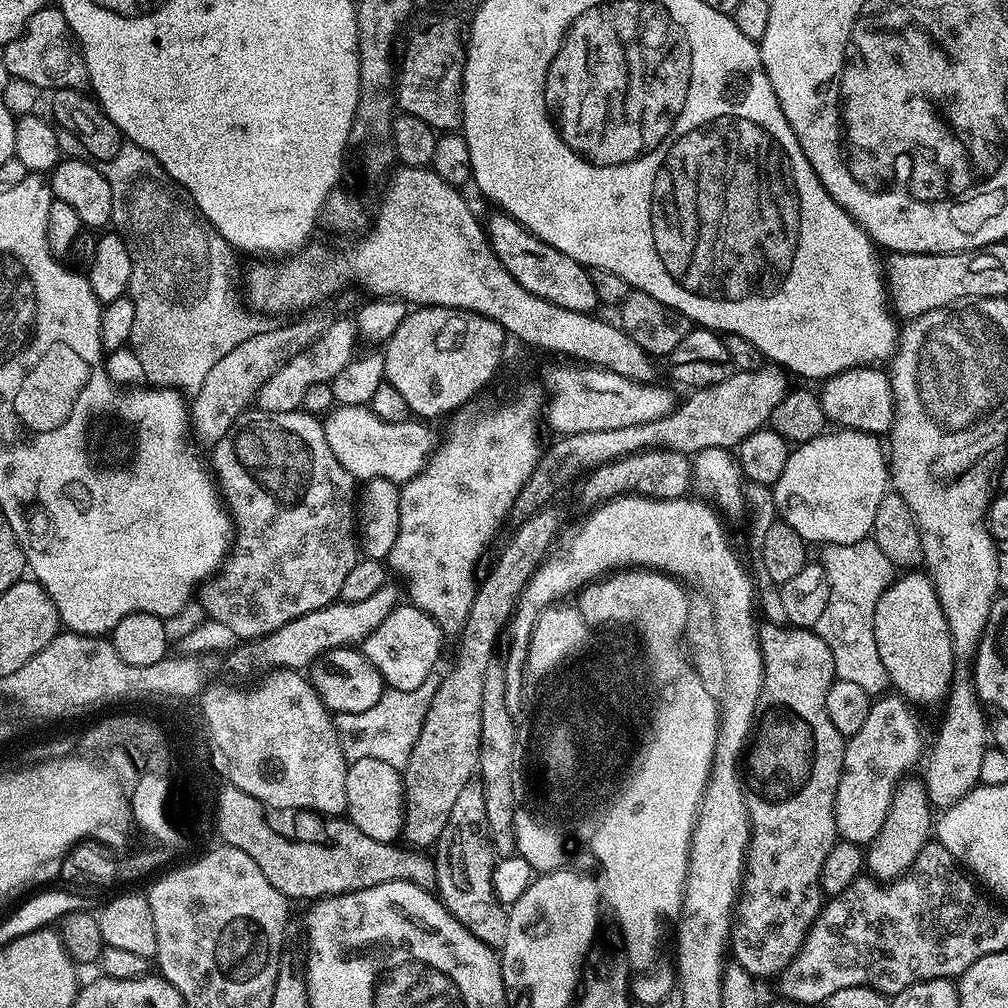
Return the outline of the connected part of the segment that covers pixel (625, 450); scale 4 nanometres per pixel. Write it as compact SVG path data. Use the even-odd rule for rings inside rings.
M765 366L758 371L738 370L714 386L691 391L682 406L677 405L654 422L624 426L619 430L584 431L559 437L556 439L558 441L541 453L530 478L512 503L508 511L507 527L515 530L539 508L549 507L555 501L552 499L573 474L593 470L620 456L628 456L645 448L672 448L684 455L694 456L708 448L732 450L739 447L749 434L756 432L771 419L774 407L788 391L785 377L787 375L776 366Z

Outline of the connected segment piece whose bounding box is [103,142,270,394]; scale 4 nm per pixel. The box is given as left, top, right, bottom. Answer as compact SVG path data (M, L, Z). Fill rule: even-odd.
M126 142L118 150L118 154L114 154L114 158L103 162L108 166L106 182L110 182L110 194L114 197L111 227L124 237L126 246L130 250L130 262L132 263L127 291L127 295L131 296L134 302L134 330L132 331L130 346L134 352L138 354L138 362L142 362L144 380L147 381L149 385L159 388L175 388L186 394L195 394L202 386L202 381L206 379L206 373L214 366L214 362L218 362L223 356L230 354L230 350L234 350L234 346L239 346L241 342L246 342L246 338L254 338L254 334L262 334L265 332L265 330L270 327L269 317L249 307L242 299L242 296L242 301L240 301L240 296L236 293L235 286L232 285L232 272L228 269L228 263L231 262L232 256L234 257L234 250L225 242L222 238L222 234L218 234L218 230L215 226L210 223L204 215L197 210L196 205L188 199L187 192L164 173L164 167L160 165L150 153L146 150L142 150L136 144Z

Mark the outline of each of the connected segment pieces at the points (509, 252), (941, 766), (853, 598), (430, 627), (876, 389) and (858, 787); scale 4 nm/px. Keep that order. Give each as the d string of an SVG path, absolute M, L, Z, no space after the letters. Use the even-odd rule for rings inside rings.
M503 214L495 215L486 220L488 241L492 243L494 254L502 262L502 266L510 270L510 278L514 278L514 282L526 286L530 294L538 294L538 298L554 306L589 314L597 311L598 301L589 269L574 258L562 254L562 250L533 236L527 228L523 228L512 217Z
M957 663L954 668L952 683L948 690L944 708L944 721L936 732L936 741L931 741L930 751L923 765L922 779L928 795L928 802L933 809L945 810L954 806L967 792L980 784L979 771L985 749L990 744L990 728L984 725L984 712L978 689L970 676L970 668Z
M871 538L849 544L826 544L823 545L822 552L824 552L822 565L828 581L829 602L826 603L826 608L814 631L820 635L822 642L826 642L826 646L830 646L830 654L836 656L834 658L836 679L855 682L856 685L862 686L862 690L866 690L868 696L879 697L889 691L890 681L886 666L882 666L882 658L878 655L878 642L874 642L874 610L884 589L892 584L894 565L890 562L890 558L886 558L886 554L882 554L882 550L878 550L876 541ZM860 600L864 600L864 608L859 608ZM851 628L852 636L846 637L844 644L848 648L860 649L857 652L844 653L832 636L840 636ZM867 664L872 664L872 672L876 675L873 680L867 680L860 673Z
M401 602L386 616L370 637L370 659L389 689L418 690L422 682L437 670L446 633L436 619L411 602Z
M866 366L840 372L823 381L818 395L829 421L844 430L853 432L887 433L896 421L896 399L892 396L892 381L887 371L879 372L876 366Z
M899 694L881 695L873 699L872 709L870 714L866 714L862 730L847 737L844 769L836 791L836 831L839 839L867 846L876 837L878 830L882 830L898 785L906 774L911 773L908 771L916 763L921 763L926 748L926 740L924 744L920 737L920 720L916 717L915 710L917 711Z

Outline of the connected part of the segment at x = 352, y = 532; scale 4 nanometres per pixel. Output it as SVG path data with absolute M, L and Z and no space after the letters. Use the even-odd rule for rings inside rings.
M303 410L295 412L260 412L256 416L241 418L225 434L215 441L216 450L210 462L215 477L218 479L222 498L226 503L234 523L234 549L216 577L205 583L198 592L198 604L205 608L207 619L217 620L234 630L241 640L259 641L274 630L286 626L286 622L294 622L294 618L302 618L302 614L310 614L310 610L318 610L327 604L334 604L340 599L342 582L346 582L346 574L354 570L358 559L358 484L357 481L334 458L334 450L330 450L330 442L326 442L324 425L315 415L308 415Z

